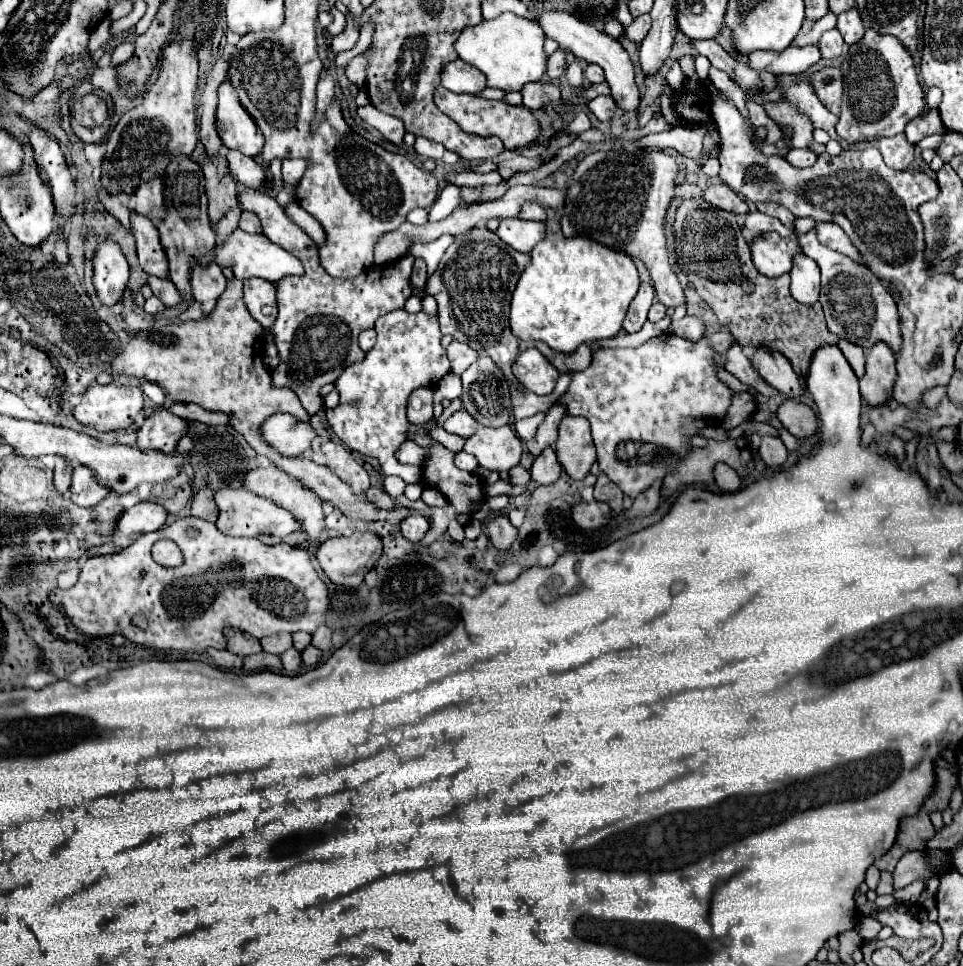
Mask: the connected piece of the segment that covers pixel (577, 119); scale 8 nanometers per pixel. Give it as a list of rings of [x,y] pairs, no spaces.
[[[583,105],[577,113],[575,113],[575,117],[573,117],[573,121],[565,127],[565,131],[569,131],[569,133],[581,133],[581,131],[587,131],[587,129],[591,129],[591,121],[589,121],[589,109],[587,109],[587,105]]]

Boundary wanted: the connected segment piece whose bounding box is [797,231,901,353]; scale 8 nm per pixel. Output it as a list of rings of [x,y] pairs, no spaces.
[[[813,231],[797,237],[805,255],[817,261],[821,269],[821,305],[825,311],[827,327],[841,339],[857,343],[869,349],[877,341],[885,341],[895,353],[901,347],[901,331],[899,331],[899,315],[897,305],[889,291],[881,285],[881,281],[861,263],[853,263],[853,259],[821,245]]]

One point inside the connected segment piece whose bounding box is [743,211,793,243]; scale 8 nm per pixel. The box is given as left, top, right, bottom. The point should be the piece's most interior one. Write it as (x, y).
(756, 222)

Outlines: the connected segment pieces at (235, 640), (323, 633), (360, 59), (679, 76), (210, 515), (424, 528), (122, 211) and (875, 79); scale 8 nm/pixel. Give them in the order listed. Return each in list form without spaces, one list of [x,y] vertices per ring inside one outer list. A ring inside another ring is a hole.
[[[225,627],[223,635],[227,639],[227,651],[233,651],[235,655],[245,657],[245,655],[253,655],[253,653],[261,651],[259,639],[255,639],[253,635],[249,635],[237,627]]]
[[[325,625],[317,627],[317,631],[313,633],[311,645],[315,645],[315,647],[321,649],[321,651],[329,651],[329,649],[331,649],[331,629],[325,627]]]
[[[357,55],[355,59],[349,61],[345,73],[347,73],[347,79],[351,83],[355,83],[357,87],[365,87],[365,65],[367,65],[367,57],[365,55]]]
[[[678,61],[674,62],[674,64],[669,67],[669,71],[667,71],[665,79],[667,83],[669,83],[669,85],[673,85],[675,89],[683,85],[685,77],[683,77],[683,71],[681,71]]]
[[[205,489],[205,491],[199,491],[199,493],[193,497],[191,515],[193,515],[193,517],[201,517],[201,519],[207,519],[207,521],[211,521],[211,523],[217,521],[217,505],[213,503],[213,491]]]
[[[409,515],[401,521],[401,533],[407,541],[415,543],[415,541],[421,541],[425,537],[425,533],[429,531],[429,519],[423,517],[423,515]]]
[[[99,189],[99,201],[115,219],[121,221],[123,227],[129,227],[129,213],[133,209],[133,195],[109,195],[107,191]]]
[[[867,29],[863,39],[849,47],[841,73],[843,103],[837,133],[849,143],[873,141],[877,137],[893,137],[903,133],[905,125],[925,109],[925,93],[919,85],[913,57],[893,35],[881,35]]]

